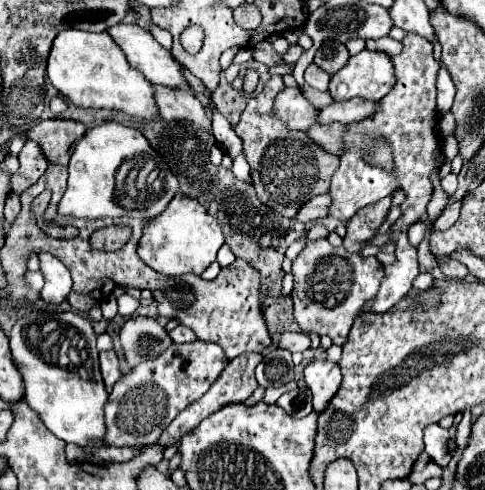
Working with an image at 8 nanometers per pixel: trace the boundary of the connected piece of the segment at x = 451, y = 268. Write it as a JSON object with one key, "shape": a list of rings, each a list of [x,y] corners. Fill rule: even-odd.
{"shape":[[[448,259],[446,263],[438,263],[438,267],[444,271],[444,275],[448,277],[448,279],[452,279],[452,281],[456,281],[456,279],[464,279],[466,275],[468,275],[468,269],[464,267],[464,265],[460,265],[458,261],[454,261],[454,259]]]}

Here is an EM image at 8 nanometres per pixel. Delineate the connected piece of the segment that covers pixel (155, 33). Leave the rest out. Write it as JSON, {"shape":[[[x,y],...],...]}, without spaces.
{"shape":[[[152,21],[148,23],[148,31],[152,33],[152,37],[164,47],[164,49],[170,49],[172,47],[172,35],[168,33],[168,31],[164,31],[164,29],[160,29],[158,25],[154,25]]]}

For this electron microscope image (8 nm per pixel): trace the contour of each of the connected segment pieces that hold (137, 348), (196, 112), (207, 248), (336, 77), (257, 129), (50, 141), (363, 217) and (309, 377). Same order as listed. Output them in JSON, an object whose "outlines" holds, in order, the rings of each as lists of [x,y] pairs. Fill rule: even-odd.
{"outlines":[[[[130,317],[120,329],[120,343],[130,367],[136,367],[142,361],[158,357],[172,339],[164,327],[152,317]]],[[[154,87],[154,89],[156,89],[156,105],[164,121],[184,121],[204,133],[212,131],[212,121],[194,93],[172,91],[164,87]]],[[[178,193],[168,205],[168,209],[162,215],[148,221],[148,225],[142,229],[136,253],[148,267],[162,275],[168,277],[178,277],[184,273],[200,275],[210,263],[216,261],[216,253],[222,245],[224,235],[216,219],[208,215],[206,209],[196,199]]],[[[362,49],[358,55],[350,57],[346,67],[342,67],[338,73],[332,75],[328,93],[332,95],[334,101],[346,101],[346,99],[352,99],[352,97],[362,97],[362,99],[378,101],[378,99],[382,99],[384,95],[390,93],[394,83],[396,83],[396,77],[394,77],[390,55],[384,53],[384,51]]],[[[274,75],[264,89],[252,97],[234,127],[236,135],[244,143],[244,155],[250,165],[252,185],[262,203],[278,209],[284,217],[296,217],[300,205],[316,195],[328,193],[330,177],[338,169],[338,157],[326,153],[322,145],[316,145],[306,133],[288,129],[274,113],[274,97],[284,89],[282,77]]],[[[46,119],[38,121],[26,131],[26,139],[36,141],[50,163],[68,165],[72,149],[84,137],[86,127],[78,121],[68,119]]],[[[392,195],[380,199],[378,203],[372,203],[360,209],[360,213],[356,213],[356,217],[352,217],[348,221],[346,227],[346,235],[344,235],[344,249],[350,253],[358,253],[376,233],[378,227],[384,223],[390,205],[392,205]]],[[[314,359],[304,369],[304,381],[312,393],[314,411],[320,415],[328,407],[330,399],[336,395],[340,381],[342,381],[342,373],[340,373],[340,367],[336,363],[330,363],[326,359],[324,361]]]]}

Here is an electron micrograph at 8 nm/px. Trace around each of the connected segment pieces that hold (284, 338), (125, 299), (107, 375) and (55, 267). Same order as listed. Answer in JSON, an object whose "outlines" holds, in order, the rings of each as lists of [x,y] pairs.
{"outlines":[[[[282,333],[276,347],[288,349],[288,351],[296,353],[296,351],[308,349],[308,347],[310,347],[310,339],[308,339],[308,335],[304,335],[304,333]]],[[[126,293],[118,297],[118,313],[124,315],[124,317],[130,317],[130,315],[138,309],[138,305],[140,305],[140,303],[138,303],[134,297],[126,295]]],[[[104,351],[100,353],[100,367],[102,367],[102,377],[106,383],[106,391],[110,393],[114,383],[120,379],[120,363],[114,351]]],[[[40,253],[40,265],[42,265],[42,275],[46,279],[46,285],[42,289],[42,299],[48,305],[60,305],[68,299],[68,293],[72,291],[72,277],[70,271],[52,255]]]]}

